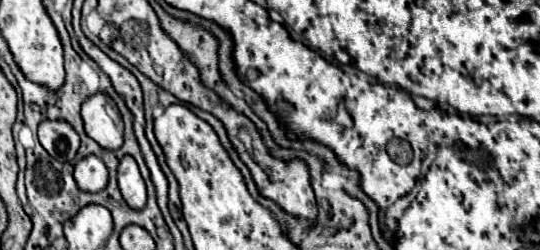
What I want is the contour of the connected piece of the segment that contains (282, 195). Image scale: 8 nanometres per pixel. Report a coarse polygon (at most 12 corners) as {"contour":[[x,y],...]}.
{"contour":[[257,139],[259,193],[311,225],[317,203],[307,165],[277,161]]}

